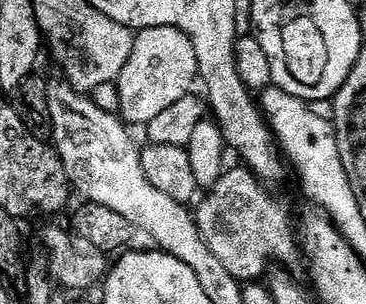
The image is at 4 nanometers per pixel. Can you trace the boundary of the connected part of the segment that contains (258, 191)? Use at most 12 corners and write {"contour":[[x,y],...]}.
{"contour":[[250,169],[224,172],[193,216],[240,283],[291,253],[286,207]]}

